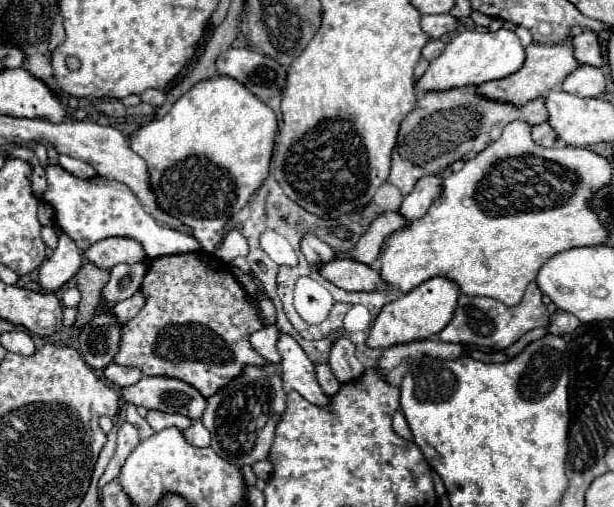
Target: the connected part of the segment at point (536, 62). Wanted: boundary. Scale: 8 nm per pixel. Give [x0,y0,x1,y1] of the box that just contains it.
[476,43,580,107]

